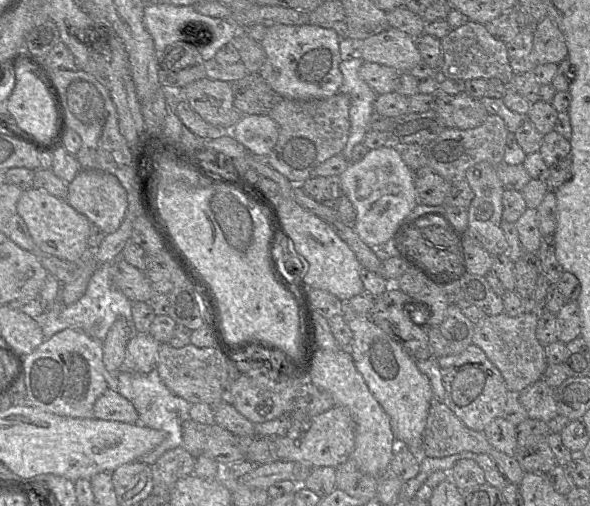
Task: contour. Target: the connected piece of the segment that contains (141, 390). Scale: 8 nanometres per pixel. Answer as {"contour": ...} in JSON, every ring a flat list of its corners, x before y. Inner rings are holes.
{"contour":[[154,368,148,373,140,373,127,369,120,370,113,380,113,386,119,394,128,399,136,408,139,419,135,424,140,424,166,433,165,440,155,449,145,454,137,461,152,465,168,450,182,446,182,424,190,419,192,404,175,395,163,383,158,369]]}

